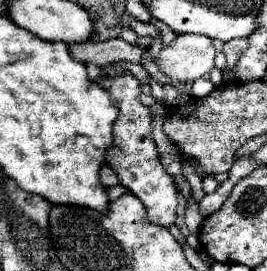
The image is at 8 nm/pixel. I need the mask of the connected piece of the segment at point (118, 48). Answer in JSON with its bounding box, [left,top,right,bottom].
[70,39,146,65]

